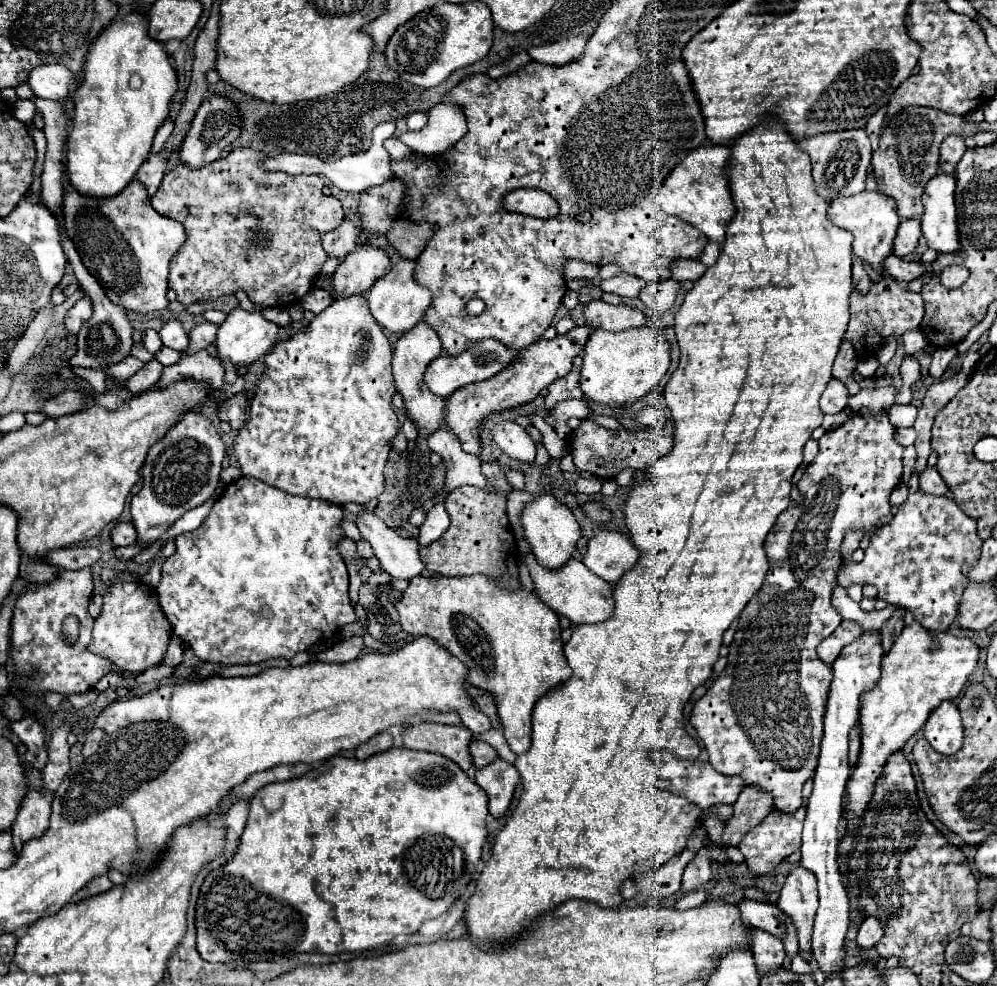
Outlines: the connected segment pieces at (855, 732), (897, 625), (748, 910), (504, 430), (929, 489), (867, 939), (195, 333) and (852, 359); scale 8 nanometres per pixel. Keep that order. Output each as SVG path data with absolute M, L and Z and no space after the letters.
M853 726L849 732L849 766L855 766L859 750L861 750L861 734L859 726Z
M895 608L895 612L891 614L891 618L883 624L883 628L881 628L881 644L883 644L883 650L885 650L885 652L893 646L895 638L897 638L897 636L901 634L901 630L905 628L903 616L905 616L905 610L903 610L903 608Z
M743 900L741 902L741 918L745 924L753 928L761 928L769 934L775 934L775 938L785 940L785 914L773 906L773 904L763 904L755 900Z
M499 422L493 430L495 444L513 460L519 460L523 464L535 462L537 448L533 438L527 434L525 428L521 428L515 422Z
M927 468L923 470L923 476L919 476L919 490L931 496L945 496L949 488L939 476L939 472L935 472L933 468Z
M867 916L865 922L861 924L859 928L859 936L857 936L857 944L863 948L863 950L871 950L881 938L883 938L883 924L875 918L875 916Z
M203 322L199 326L195 326L191 330L191 338L189 338L189 348L187 350L201 350L201 348L207 348L215 336L217 336L217 330L219 330L219 324L213 324L213 322Z
M849 340L841 342L839 354L837 354L835 364L833 364L833 376L843 380L843 384L849 384L853 380L855 364L857 364L857 354L855 354L853 342L849 342Z

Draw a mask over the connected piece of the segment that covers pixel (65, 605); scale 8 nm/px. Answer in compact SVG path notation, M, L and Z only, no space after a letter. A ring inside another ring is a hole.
M59 568L57 578L45 584L27 582L15 602L13 620L11 620L11 646L13 662L19 670L17 686L27 698L41 696L45 692L59 694L81 694L91 690L105 674L113 670L111 662L99 658L87 650L91 642L93 618L87 614L89 600L93 596L93 568L65 570ZM73 614L79 618L79 640L73 646L67 646L61 634L63 620Z

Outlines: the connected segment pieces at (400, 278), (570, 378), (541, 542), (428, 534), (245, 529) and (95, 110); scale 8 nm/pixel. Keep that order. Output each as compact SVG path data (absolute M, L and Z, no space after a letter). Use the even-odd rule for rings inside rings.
M397 262L383 278L379 278L369 292L365 292L369 310L373 314L373 318L377 320L377 324L389 332L407 332L411 330L415 324L419 324L431 304L431 292L423 286L419 286L413 280L413 270L415 270L415 262Z
M581 356L573 359L573 368L567 376L563 376L561 380L555 380L548 386L548 394L545 396L545 406L548 412L553 410L555 406L568 398L583 398L583 392L577 384L577 376L579 376L579 368L581 368Z
M541 494L541 496L535 496L533 502L523 510L521 522L535 560L547 570L559 570L561 566L565 566L573 550L577 548L577 540L581 538L581 526L575 520L571 510L563 506L555 496Z
M437 502L425 516L425 522L419 526L417 542L419 546L427 546L435 542L449 528L449 514L445 510L445 502Z
M241 476L239 480L235 480L233 484L229 484L223 492L223 496L213 504L209 516L203 520L203 524L193 530L193 532L183 532L175 538L175 554L169 556L163 562L161 568L161 584L157 586L157 596L161 602L161 608L165 612L165 616L169 618L173 632L195 650L195 654L203 660L203 662L215 662L215 664L223 664L223 666L231 666L231 664L257 664L269 658L277 658L283 656L287 660L291 660L297 652L305 652L307 648L311 648L317 640L323 638L331 638L341 626L351 624L357 620L353 604L349 600L347 588L349 588L349 576L347 576L347 568L345 562L337 550L337 544L345 538L345 532L341 528L343 522L343 510L341 506L327 502L327 500L315 500L315 498L303 498L303 496L291 496L291 494L283 494L283 490L277 490L257 478L251 476Z
M131 10L123 20L115 20L99 38L91 44L87 62L83 68L83 84L73 92L73 128L69 130L65 148L65 168L71 186L93 198L111 198L119 194L135 176L137 168L149 158L153 136L163 118L169 114L169 102L177 92L177 76L167 60L167 52L161 42L147 38L147 18L137 10ZM139 76L141 84L131 86L131 78Z

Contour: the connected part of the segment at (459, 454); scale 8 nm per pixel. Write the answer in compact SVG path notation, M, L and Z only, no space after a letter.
M443 428L439 430L439 434L431 434L427 444L445 462L445 488L441 496L447 496L449 492L465 484L479 486L479 488L485 486L485 478L481 474L481 460L473 454L465 454L461 450L459 438L455 438L451 430Z

